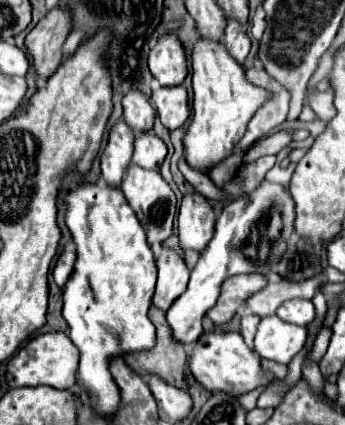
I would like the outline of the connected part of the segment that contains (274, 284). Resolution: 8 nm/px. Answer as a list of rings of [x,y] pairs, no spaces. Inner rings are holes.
[[[267,273],[267,287],[261,289],[259,293],[255,293],[249,301],[247,301],[247,309],[259,317],[267,317],[267,315],[275,315],[275,311],[289,299],[313,299],[315,293],[321,291],[323,283],[325,283],[325,275],[313,275],[305,281],[289,281],[285,277],[281,277],[279,273]]]

